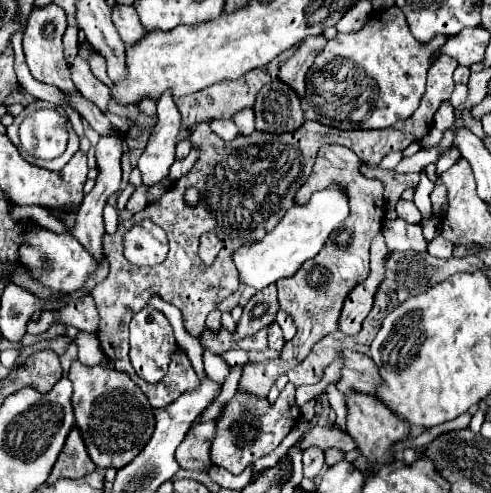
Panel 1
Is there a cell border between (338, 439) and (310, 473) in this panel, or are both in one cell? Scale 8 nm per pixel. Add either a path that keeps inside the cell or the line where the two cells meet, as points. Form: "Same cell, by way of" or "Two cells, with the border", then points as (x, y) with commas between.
Two cells, with the border (304, 452), (306, 452), (306, 450), (310, 449), (311, 447), (318, 447), (319, 449), (322, 449), (324, 452)

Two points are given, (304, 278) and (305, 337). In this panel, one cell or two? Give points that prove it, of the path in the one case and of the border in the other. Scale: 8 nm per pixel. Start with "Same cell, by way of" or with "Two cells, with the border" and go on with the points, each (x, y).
Same cell, by way of (301, 308)

